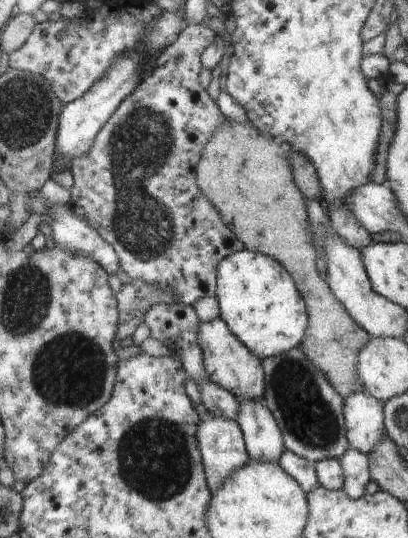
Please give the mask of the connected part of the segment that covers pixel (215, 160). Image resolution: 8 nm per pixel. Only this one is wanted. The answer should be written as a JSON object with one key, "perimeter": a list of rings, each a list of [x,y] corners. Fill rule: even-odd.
{"perimeter":[[[227,118],[227,124],[213,135],[202,152],[195,170],[197,184],[201,192],[215,205],[225,226],[234,232],[245,249],[274,258],[290,274],[307,307],[309,321],[305,338],[298,347],[326,376],[344,400],[350,394],[364,392],[357,374],[357,355],[371,336],[347,314],[344,306],[330,293],[327,283],[318,273],[315,262],[318,258],[315,234],[304,205],[304,196],[292,180],[288,162],[283,146],[275,144],[272,138],[266,139],[263,128],[256,129],[252,124],[242,125]]]}

